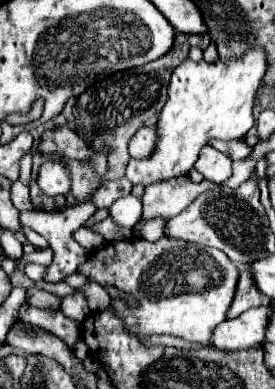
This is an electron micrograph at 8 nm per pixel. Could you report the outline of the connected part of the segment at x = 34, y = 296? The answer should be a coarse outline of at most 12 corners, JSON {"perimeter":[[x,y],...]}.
{"perimeter":[[28,289],[28,303],[38,309],[58,311],[62,297]]}

